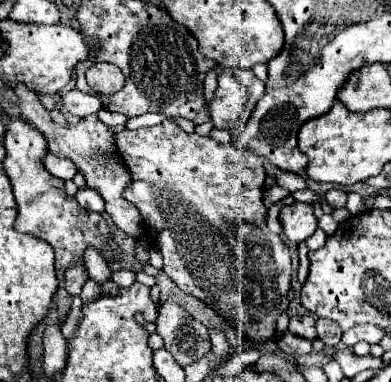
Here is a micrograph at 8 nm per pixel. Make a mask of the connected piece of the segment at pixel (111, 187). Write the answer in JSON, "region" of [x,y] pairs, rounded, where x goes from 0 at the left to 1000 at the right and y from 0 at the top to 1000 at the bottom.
{"region":[[[56,220],[41,225],[41,251],[51,257],[56,309],[66,319],[82,319],[92,340],[107,340],[107,351],[123,372],[123,398],[148,403],[153,414],[179,414],[194,429],[194,440],[220,461],[220,482],[230,492],[251,497],[256,513],[266,518],[271,560],[292,576],[292,586],[343,623],[368,613],[368,579],[363,581],[363,565],[358,565],[353,545],[312,518],[312,503],[338,476],[338,461],[332,461],[327,440],[317,435],[317,424],[302,408],[302,393],[292,382],[292,346],[271,325],[261,325],[246,298],[210,309],[194,330],[159,335],[159,330],[133,319],[128,293],[113,288],[97,251],[87,241],[77,241],[66,225],[56,225]]]}

